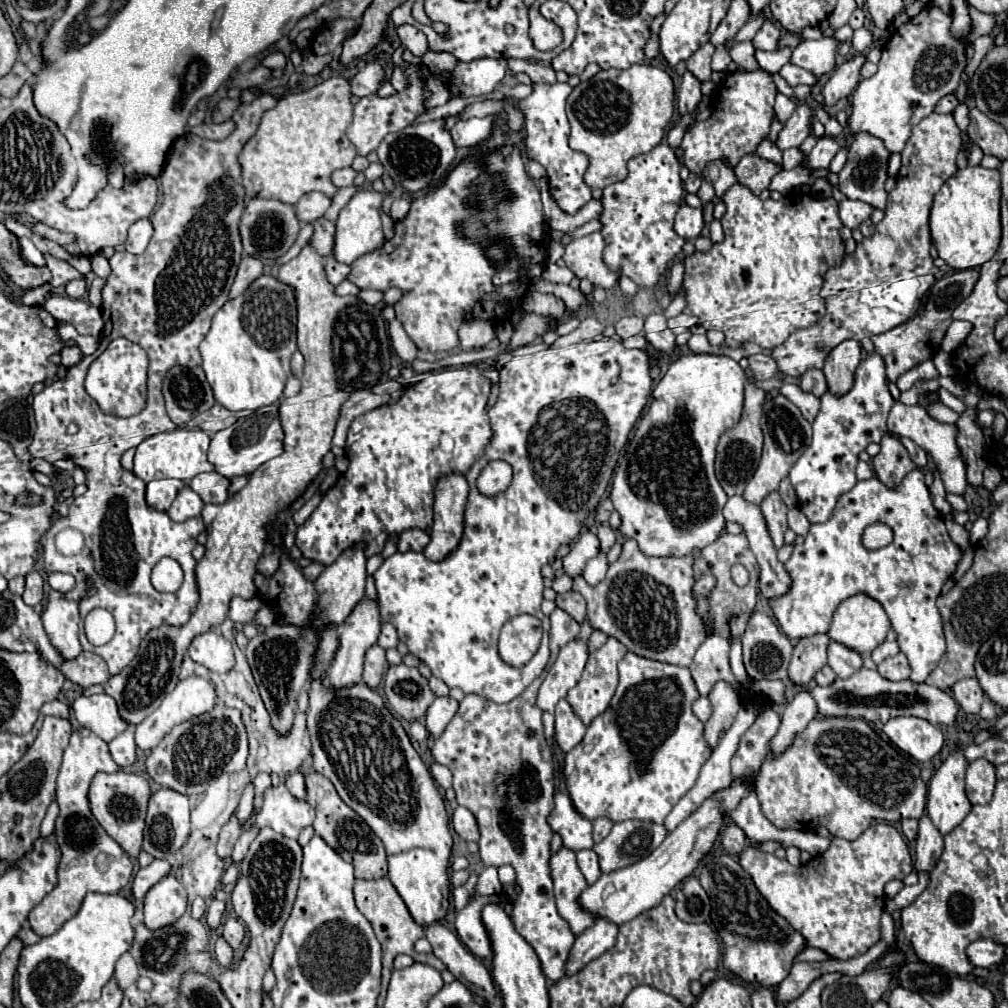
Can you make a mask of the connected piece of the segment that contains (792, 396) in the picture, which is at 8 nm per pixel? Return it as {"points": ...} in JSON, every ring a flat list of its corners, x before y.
{"points":[[782,384,780,386,780,394,786,396,808,422,814,422,818,410,820,410,820,398,816,398,814,394,806,394,800,390,800,386,794,384]]}

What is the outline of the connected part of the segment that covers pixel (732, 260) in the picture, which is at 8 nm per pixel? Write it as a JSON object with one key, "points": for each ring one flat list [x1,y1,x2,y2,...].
{"points":[[740,182,730,186,722,200,726,204,726,214,724,214,726,216,726,226,724,226,726,238,724,238,724,242,714,244,708,252,694,252,692,256,684,258,684,282,682,282,682,292,686,296,684,314,696,316,700,320,700,326,704,326,706,330,722,330,726,334,726,346,730,346,730,348,736,348,744,342,756,342,762,348,774,348,774,346,782,344,794,330,806,328,806,326,812,326,814,322,818,322,822,318,822,314,826,312,824,298,820,296,820,288,823,285,822,276,830,266,836,266,844,254,844,242,838,234,838,228,842,226,842,222,838,220,838,202,834,198,816,200,816,198,810,198,808,194,802,194,802,192,794,192,778,202,776,200,760,200,748,186,744,186]]}

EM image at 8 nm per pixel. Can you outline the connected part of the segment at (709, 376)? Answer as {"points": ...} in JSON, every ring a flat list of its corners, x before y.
{"points":[[688,354,670,364,664,378,654,386,652,400,638,422,636,434,622,452,614,470,610,500,620,514,620,532,638,542,646,556,682,558,696,548,712,544,724,530,726,520,722,508,728,500,714,474,714,458,718,438,740,422,744,408,744,370,728,356]]}

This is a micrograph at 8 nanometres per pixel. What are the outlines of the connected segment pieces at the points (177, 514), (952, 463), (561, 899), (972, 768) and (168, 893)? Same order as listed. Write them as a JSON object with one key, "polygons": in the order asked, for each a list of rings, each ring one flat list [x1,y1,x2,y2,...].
{"polygons":[[[184,488,178,492,178,498,172,502,170,510,168,510,168,516,174,520,174,522,184,522,188,518,194,518,194,516,200,516,204,508,204,502,200,500,200,496,192,490,192,488]],[[894,402,890,414,888,414,888,432,902,438,910,438,914,440,918,446,922,446,930,456,932,460,936,462,938,466,938,472,940,472,940,478,944,482,944,488,946,492,952,492,952,494,964,494,966,492,966,464,962,462,960,458,960,452,958,452,958,446,956,446,956,426,954,424,942,424,942,422,936,422,932,416,928,416,926,408,916,408,916,406,906,406,902,402]],[[562,848,560,852,552,854,550,868,552,868,552,880,554,880,554,896,560,916,570,924,570,930,574,936,582,934,596,922,596,914,588,912,580,904,580,894,588,888,586,878,582,878,582,872,576,866,574,852]],[[984,758,968,764,966,770,966,792,972,804,988,804,996,786,996,768]],[[172,874,154,884,144,898,144,924,148,930,170,926,184,912,186,912,186,890]]]}

